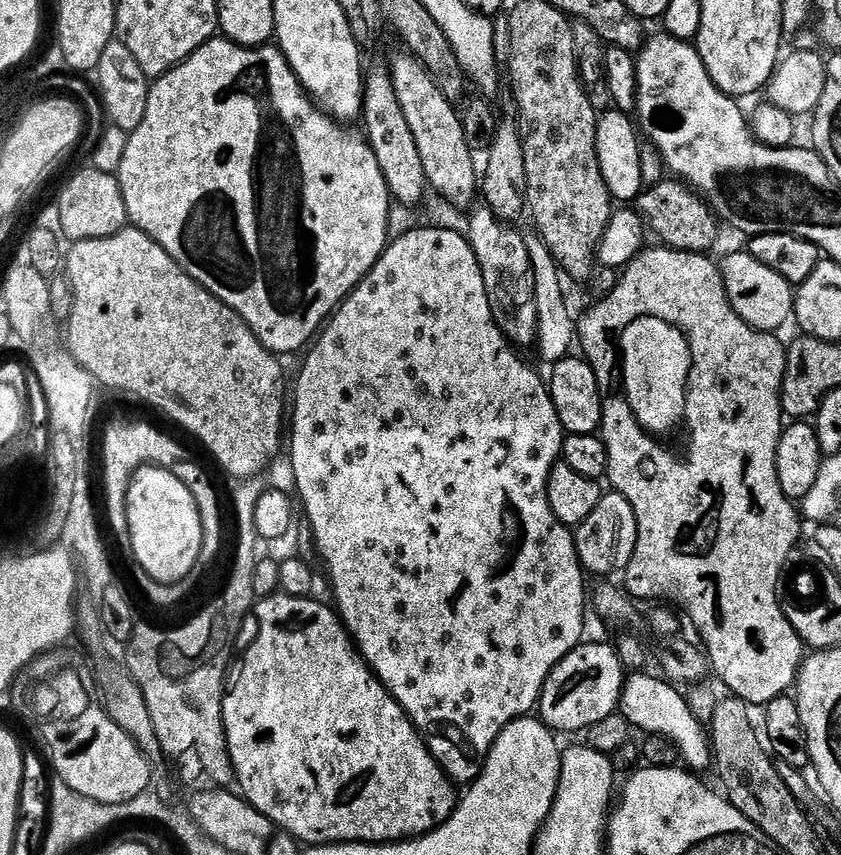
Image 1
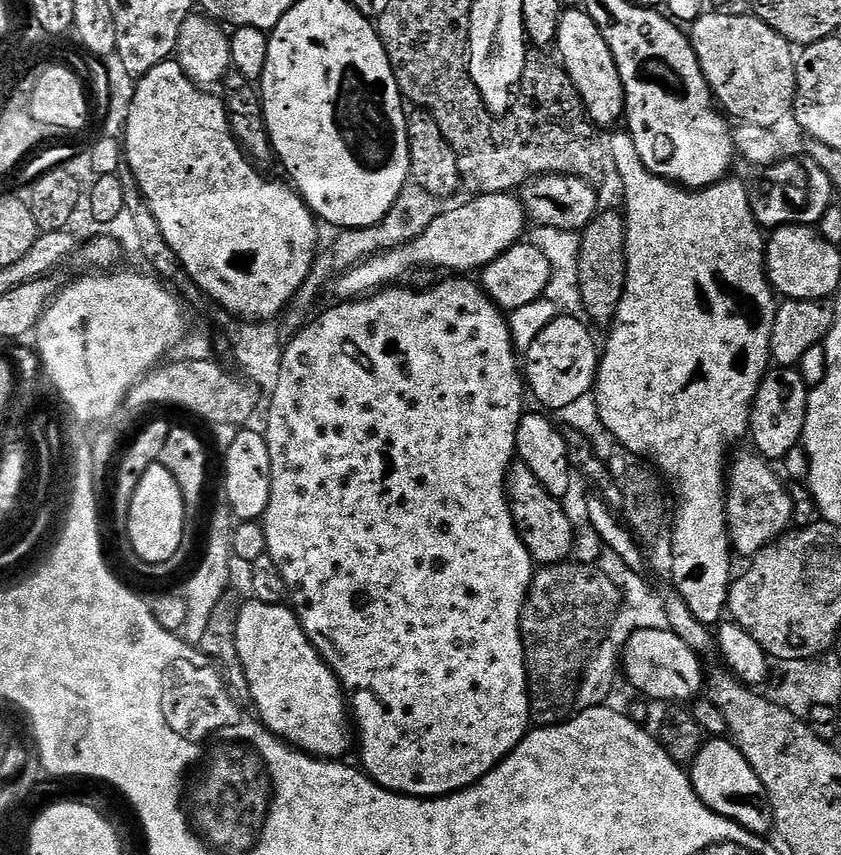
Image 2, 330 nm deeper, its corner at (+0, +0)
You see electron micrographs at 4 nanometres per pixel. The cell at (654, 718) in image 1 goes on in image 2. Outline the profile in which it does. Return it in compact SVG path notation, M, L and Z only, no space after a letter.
M709 739L705 742L698 755L692 760L690 779L692 789L711 812L717 812L719 816L733 820L734 823L757 834L767 833L767 828L769 831L770 816L766 811L762 782L758 782L758 774L754 774L750 762L746 762L746 758L731 739Z

